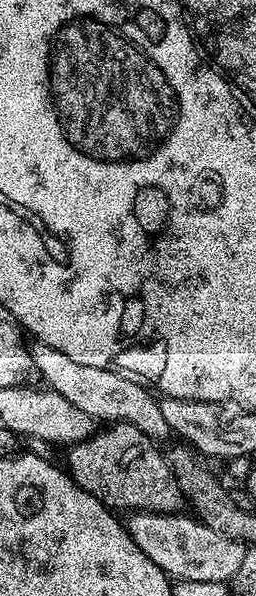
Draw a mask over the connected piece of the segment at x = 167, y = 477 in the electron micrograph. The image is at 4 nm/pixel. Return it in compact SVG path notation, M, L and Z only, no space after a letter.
M111 423L107 428L93 433L91 438L74 442L67 447L66 469L83 490L90 492L113 511L125 506L128 512L145 514L174 514L185 509L182 488L170 468L167 457L150 436L138 432L134 424Z

